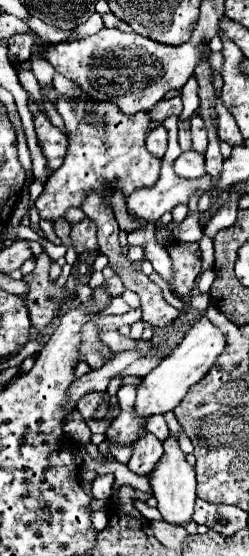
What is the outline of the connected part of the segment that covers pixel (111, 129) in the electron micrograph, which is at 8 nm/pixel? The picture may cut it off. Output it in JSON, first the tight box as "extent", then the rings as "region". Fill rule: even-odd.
{"extent":[34,97,160,221],"region":[[[62,97],[58,101],[58,113],[70,131],[70,147],[64,165],[48,177],[42,195],[34,203],[42,219],[54,221],[62,217],[70,207],[80,207],[88,191],[98,191],[104,195],[108,181],[116,181],[124,195],[130,195],[140,187],[152,187],[156,183],[160,159],[148,153],[144,145],[144,139],[150,133],[148,113],[140,111],[136,115],[124,115],[116,105],[96,103],[88,97],[82,101]]]}

